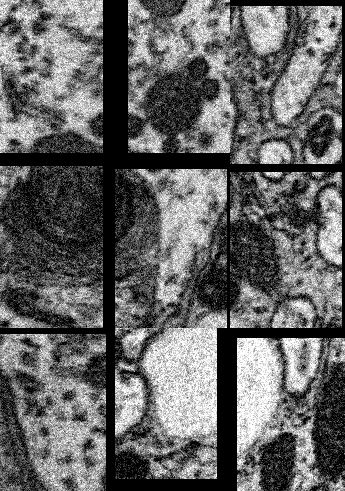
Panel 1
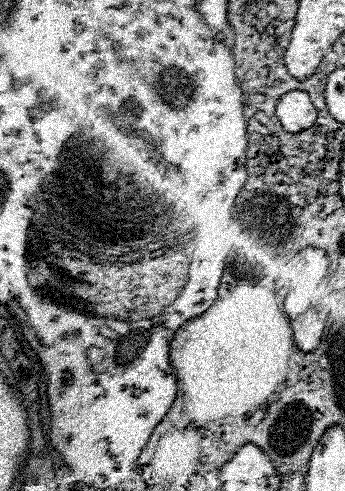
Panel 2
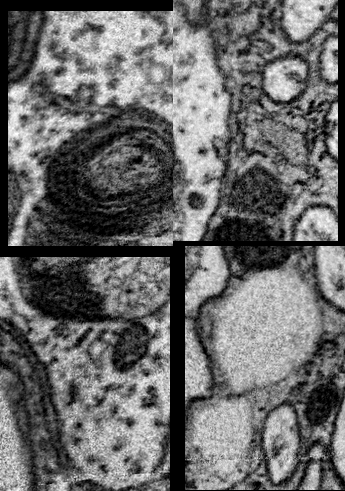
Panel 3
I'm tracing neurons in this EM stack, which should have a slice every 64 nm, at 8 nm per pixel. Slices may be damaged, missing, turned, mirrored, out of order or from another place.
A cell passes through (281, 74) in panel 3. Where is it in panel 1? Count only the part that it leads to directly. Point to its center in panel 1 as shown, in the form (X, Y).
(274, 157)

